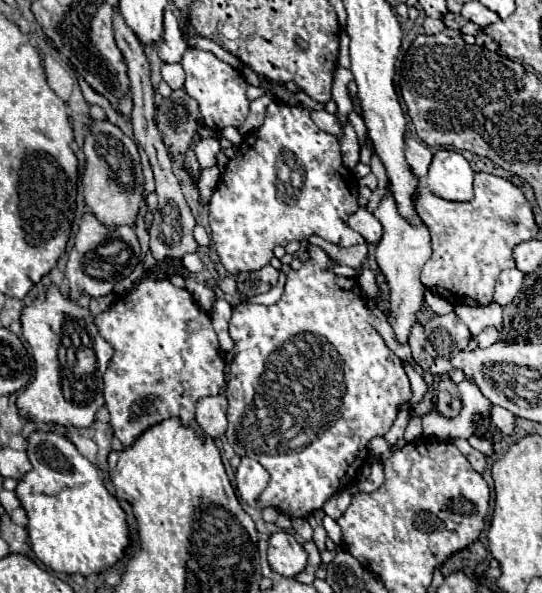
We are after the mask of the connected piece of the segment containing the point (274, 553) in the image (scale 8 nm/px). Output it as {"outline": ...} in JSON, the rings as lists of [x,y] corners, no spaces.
{"outline":[[[279,531],[269,539],[269,565],[279,575],[295,577],[305,569],[307,553],[291,533]]]}

